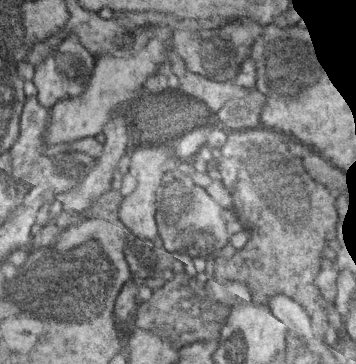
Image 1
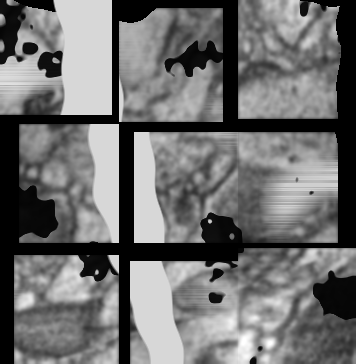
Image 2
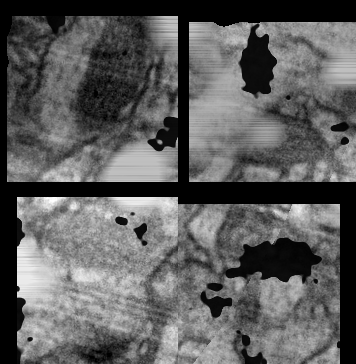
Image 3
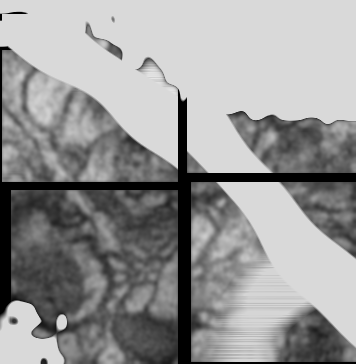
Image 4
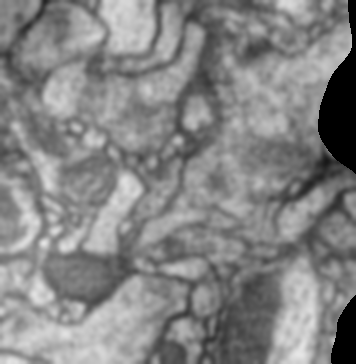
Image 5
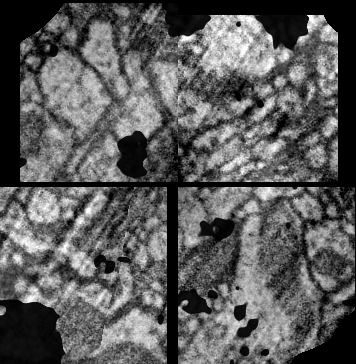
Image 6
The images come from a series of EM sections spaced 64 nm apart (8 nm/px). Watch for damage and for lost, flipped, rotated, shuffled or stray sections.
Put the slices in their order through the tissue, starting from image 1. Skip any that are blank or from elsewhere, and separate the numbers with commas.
1, 2, 3, 5, 4, 6

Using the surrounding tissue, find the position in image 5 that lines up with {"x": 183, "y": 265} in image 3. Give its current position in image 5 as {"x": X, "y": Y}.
{"x": 147, "y": 149}

